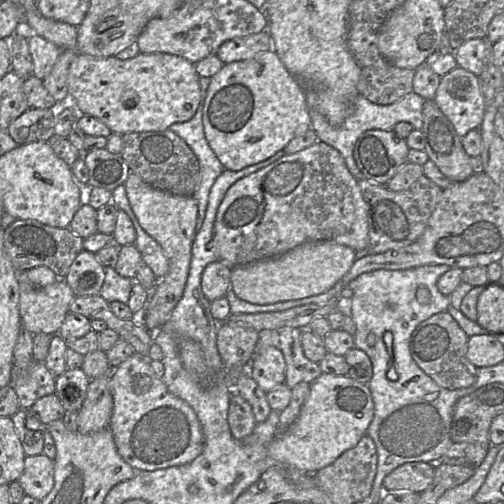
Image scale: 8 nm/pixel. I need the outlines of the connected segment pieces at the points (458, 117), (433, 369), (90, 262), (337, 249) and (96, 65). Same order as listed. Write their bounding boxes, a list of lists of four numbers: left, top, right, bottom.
[[434,66,485,138],[410,312,477,390],[64,250,105,297],[230,241,356,304],[68,52,201,134]]

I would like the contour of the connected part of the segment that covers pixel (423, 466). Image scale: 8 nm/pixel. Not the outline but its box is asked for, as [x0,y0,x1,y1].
[383,462,435,493]

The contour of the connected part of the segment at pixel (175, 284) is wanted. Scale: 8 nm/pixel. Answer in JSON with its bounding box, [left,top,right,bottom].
[124,172,197,333]

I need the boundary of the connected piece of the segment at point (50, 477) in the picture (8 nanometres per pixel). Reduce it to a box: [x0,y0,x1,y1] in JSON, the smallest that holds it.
[17,454,54,501]

